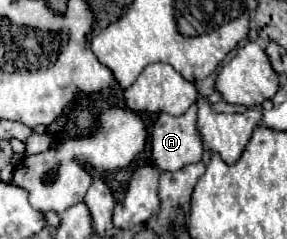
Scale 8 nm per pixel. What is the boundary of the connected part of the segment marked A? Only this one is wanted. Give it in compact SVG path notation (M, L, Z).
M193 104L185 114L171 118L159 114L151 130L151 156L161 170L181 170L187 164L201 162L203 146L195 130L197 106Z

